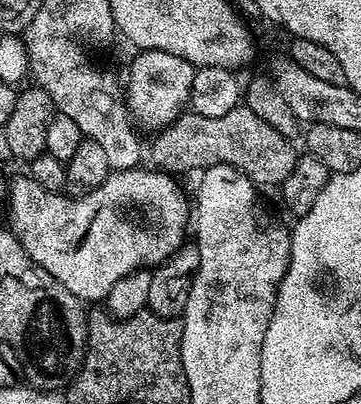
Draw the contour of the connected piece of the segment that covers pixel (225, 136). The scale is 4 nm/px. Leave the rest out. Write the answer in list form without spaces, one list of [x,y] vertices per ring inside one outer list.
[[[243,104],[217,118],[185,111],[153,136],[152,158],[161,171],[181,174],[190,170],[201,172],[218,164],[232,165],[261,187],[276,188],[283,184],[287,175],[294,170],[298,155],[289,137],[279,134],[278,130],[267,125],[258,114]]]

